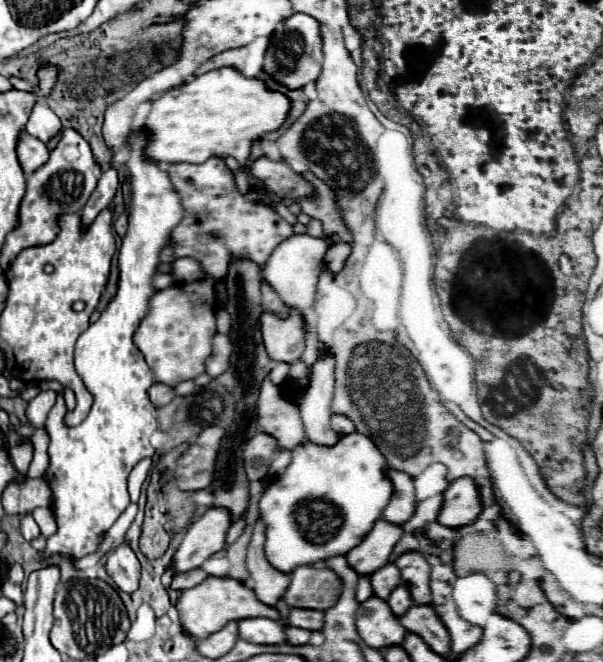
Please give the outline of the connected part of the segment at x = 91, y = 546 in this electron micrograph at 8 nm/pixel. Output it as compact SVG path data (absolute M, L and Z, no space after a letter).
M134 138L130 144L130 158L126 168L132 176L132 200L130 200L130 220L128 232L122 240L122 248L118 254L118 290L114 298L108 302L106 310L100 314L98 322L90 324L88 330L78 338L74 350L74 366L86 388L90 390L94 402L86 420L76 428L58 428L58 404L48 414L46 432L50 436L48 456L50 464L46 470L46 482L52 490L52 514L56 520L56 534L52 534L46 542L46 548L40 552L46 562L50 556L68 556L70 560L80 560L86 554L94 554L100 548L108 528L118 520L118 516L128 508L128 476L132 468L146 456L154 456L154 448L150 444L150 436L158 430L156 424L156 408L148 398L148 388L154 384L154 374L148 368L142 352L134 346L132 336L140 324L140 320L148 314L150 298L156 294L152 288L152 280L160 266L162 248L170 246L170 234L180 224L184 210L180 204L180 196L174 190L166 172L162 172L154 162L146 162L142 158L142 138Z

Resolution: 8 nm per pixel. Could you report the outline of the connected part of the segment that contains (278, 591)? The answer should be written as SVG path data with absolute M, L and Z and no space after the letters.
M258 518L258 522L254 524L252 540L248 544L246 568L248 568L248 574L252 578L248 582L248 586L254 590L256 598L262 604L274 608L276 602L284 596L284 592L286 592L286 588L290 584L290 574L278 574L278 570L274 570L270 566L270 562L266 562L262 518Z

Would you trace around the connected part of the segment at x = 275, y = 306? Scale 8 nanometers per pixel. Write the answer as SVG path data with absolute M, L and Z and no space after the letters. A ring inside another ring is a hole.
M262 286L262 296L264 296L264 306L266 306L266 310L278 310L278 314L286 314L286 310L290 310L290 308L278 298L278 294L274 294L274 290L270 290L270 286Z

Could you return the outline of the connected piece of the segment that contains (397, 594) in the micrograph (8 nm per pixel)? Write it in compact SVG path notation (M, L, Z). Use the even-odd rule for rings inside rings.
M398 586L398 588L390 594L388 606L390 606L392 614L394 614L396 618L400 618L400 616L412 606L412 602L410 602L410 590L406 590L406 586Z

